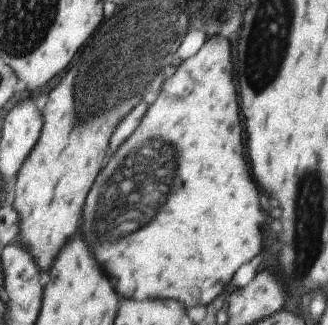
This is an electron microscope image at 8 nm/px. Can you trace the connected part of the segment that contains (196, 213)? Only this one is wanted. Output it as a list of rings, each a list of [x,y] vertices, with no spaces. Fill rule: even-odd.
[[[213,37],[209,39],[203,49],[187,59],[185,63],[179,65],[177,73],[165,81],[163,93],[159,99],[149,107],[149,111],[141,120],[141,125],[137,128],[137,133],[131,135],[121,149],[111,157],[109,165],[103,169],[99,175],[95,187],[91,189],[91,195],[87,199],[87,211],[85,211],[85,225],[83,231],[87,239],[91,239],[91,247],[95,247],[95,255],[103,259],[103,267],[111,271],[111,279],[119,283],[119,293],[123,293],[127,299],[141,299],[143,295],[149,295],[149,299],[179,299],[181,303],[187,303],[189,307],[197,305],[209,305],[213,303],[225,287],[233,281],[235,273],[251,263],[257,255],[263,253],[265,249],[265,219],[267,213],[261,207],[261,189],[253,181],[251,183],[251,165],[245,155],[245,143],[243,143],[243,119],[241,119],[241,109],[239,109],[239,97],[237,97],[237,85],[235,85],[235,67],[233,67],[233,57],[231,57],[231,43],[225,37]]]

